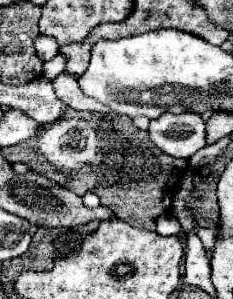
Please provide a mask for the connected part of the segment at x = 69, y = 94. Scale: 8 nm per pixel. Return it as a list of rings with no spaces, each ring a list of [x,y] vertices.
[[[60,74],[58,78],[52,80],[52,84],[54,84],[54,90],[56,90],[56,96],[64,104],[68,104],[70,108],[74,108],[74,110],[90,110],[90,112],[99,112],[107,115],[114,114],[110,108],[104,106],[104,104],[100,104],[98,100],[84,96],[80,92],[80,86],[78,86],[76,78],[72,78],[68,74]]]

